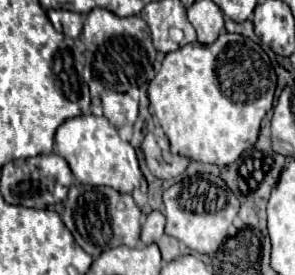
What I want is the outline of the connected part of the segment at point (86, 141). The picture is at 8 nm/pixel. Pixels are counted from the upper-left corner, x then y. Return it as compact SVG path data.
M79 115L63 121L55 133L55 151L69 163L73 177L85 185L107 185L121 193L131 193L141 183L135 149L119 137L105 117Z

